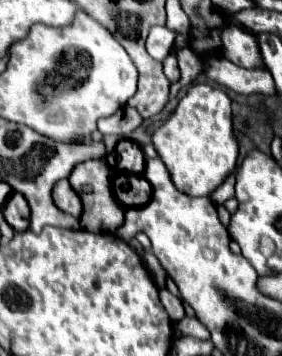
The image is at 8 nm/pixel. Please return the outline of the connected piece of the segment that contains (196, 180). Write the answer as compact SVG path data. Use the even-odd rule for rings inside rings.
M193 84L171 118L153 132L153 146L181 192L209 196L235 170L237 162L237 140L231 128L231 98L227 92L209 84Z

